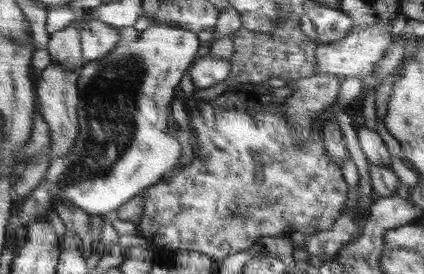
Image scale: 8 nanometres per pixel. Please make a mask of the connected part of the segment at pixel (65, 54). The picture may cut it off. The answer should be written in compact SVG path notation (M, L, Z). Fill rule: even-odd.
M75 23L50 34L46 48L52 64L69 71L80 71L85 61L82 58L80 34Z

